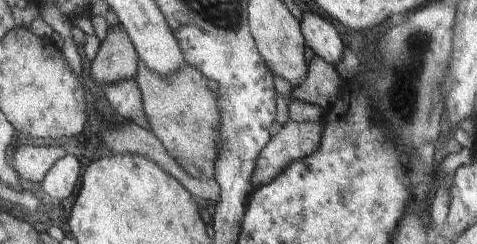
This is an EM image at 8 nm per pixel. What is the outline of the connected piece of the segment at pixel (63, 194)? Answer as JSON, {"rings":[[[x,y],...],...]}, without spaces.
{"rings":[[[68,154],[55,163],[44,178],[41,183],[43,193],[59,200],[68,199],[76,191],[80,175],[83,175],[80,161],[74,155]]]}

